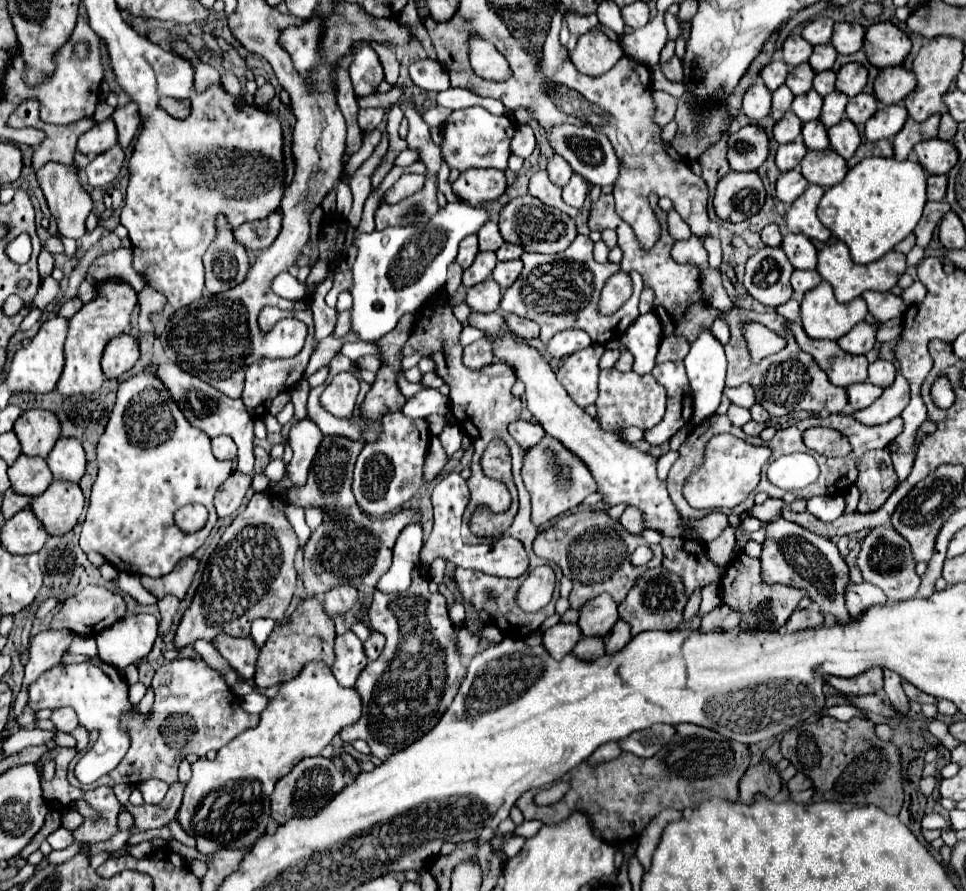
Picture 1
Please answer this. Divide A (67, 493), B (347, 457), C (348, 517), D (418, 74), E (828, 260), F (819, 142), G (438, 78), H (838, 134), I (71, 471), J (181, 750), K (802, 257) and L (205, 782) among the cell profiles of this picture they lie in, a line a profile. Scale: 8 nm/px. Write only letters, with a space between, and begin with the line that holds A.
A
B C
D G
E
F
H
I
J
K
L

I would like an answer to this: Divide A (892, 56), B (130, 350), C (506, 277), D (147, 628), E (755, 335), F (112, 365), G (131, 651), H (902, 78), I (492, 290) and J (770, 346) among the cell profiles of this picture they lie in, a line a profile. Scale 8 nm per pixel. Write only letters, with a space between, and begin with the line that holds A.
A
B F
C
D G
E J
H
I

